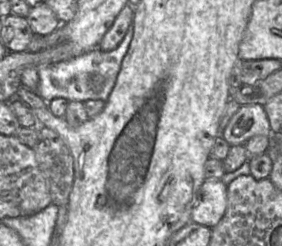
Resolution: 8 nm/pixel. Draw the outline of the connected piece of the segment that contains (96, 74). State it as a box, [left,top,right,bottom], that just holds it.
[36,17,134,103]

